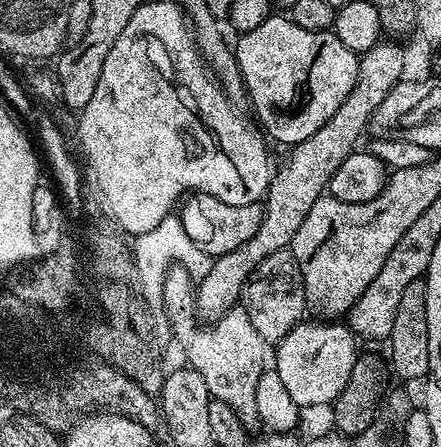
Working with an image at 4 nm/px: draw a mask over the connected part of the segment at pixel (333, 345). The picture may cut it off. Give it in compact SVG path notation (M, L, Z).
M304 319L296 328L289 330L287 337L279 341L273 352L273 360L275 356L274 372L281 374L281 382L285 385L285 391L293 397L293 402L297 402L300 409L303 410L315 408L318 404L334 405L341 390L345 390L345 382L349 382L349 374L353 374L357 355L356 337L346 323L319 320Z

